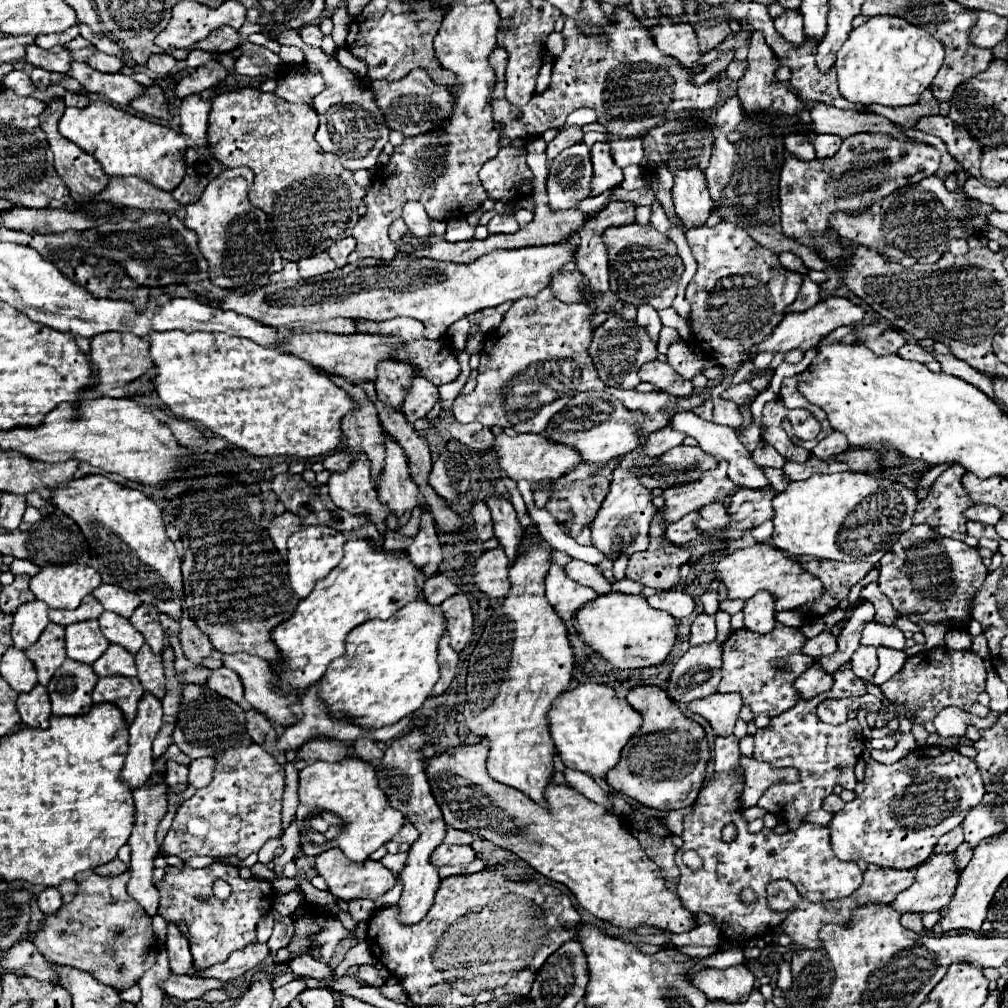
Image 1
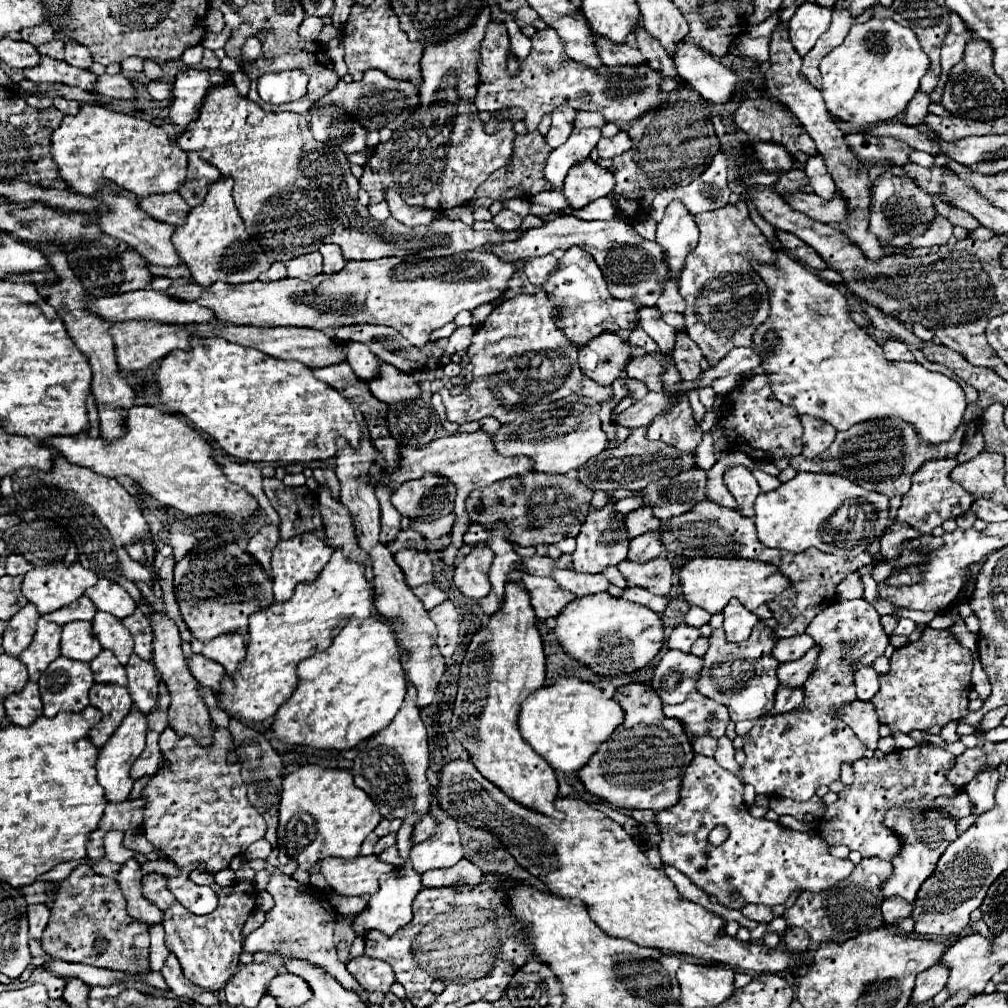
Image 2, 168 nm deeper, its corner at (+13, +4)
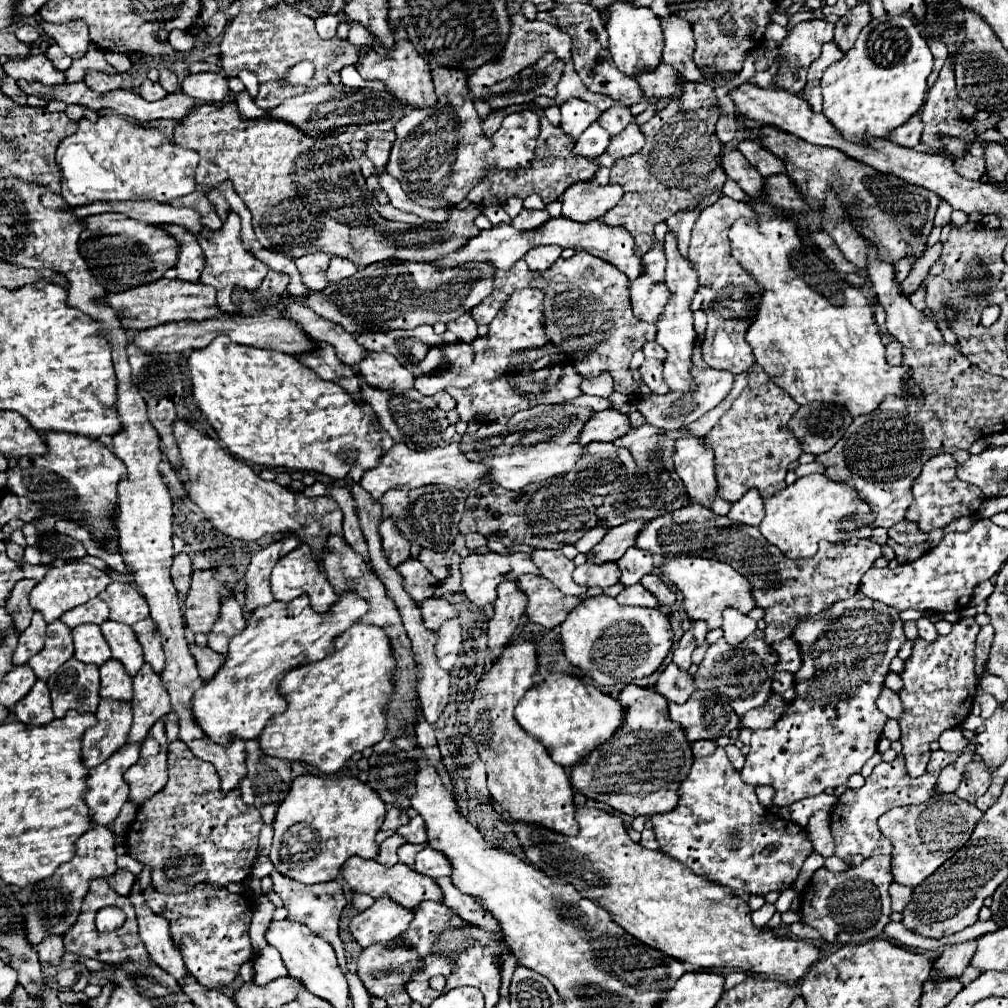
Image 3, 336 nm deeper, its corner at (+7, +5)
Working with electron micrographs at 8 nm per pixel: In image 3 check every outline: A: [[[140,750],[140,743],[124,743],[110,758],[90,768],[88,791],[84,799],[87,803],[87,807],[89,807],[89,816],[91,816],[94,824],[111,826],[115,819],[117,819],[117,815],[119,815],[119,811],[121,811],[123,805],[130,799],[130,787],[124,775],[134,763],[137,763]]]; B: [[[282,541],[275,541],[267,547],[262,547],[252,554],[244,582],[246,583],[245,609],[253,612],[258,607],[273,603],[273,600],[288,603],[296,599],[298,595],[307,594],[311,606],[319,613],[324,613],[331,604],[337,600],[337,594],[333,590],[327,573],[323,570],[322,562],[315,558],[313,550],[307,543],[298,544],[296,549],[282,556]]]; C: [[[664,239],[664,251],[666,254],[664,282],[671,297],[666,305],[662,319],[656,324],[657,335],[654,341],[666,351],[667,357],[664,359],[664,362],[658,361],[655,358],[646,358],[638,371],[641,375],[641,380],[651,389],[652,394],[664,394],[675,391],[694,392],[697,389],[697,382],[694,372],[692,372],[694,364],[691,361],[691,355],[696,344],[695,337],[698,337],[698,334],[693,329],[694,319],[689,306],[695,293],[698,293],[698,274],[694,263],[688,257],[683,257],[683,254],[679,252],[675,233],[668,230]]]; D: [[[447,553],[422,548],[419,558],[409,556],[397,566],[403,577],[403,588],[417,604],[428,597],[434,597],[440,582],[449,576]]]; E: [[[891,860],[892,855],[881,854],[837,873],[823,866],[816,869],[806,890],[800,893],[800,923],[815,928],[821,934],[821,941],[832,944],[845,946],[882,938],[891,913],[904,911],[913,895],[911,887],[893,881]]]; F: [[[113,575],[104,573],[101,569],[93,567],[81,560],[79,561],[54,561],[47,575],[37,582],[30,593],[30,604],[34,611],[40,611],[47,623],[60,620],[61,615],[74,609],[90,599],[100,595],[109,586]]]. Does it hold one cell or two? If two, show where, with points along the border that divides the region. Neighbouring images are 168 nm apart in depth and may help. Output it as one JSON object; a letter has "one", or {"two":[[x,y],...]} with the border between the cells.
{"A":"one","B":{"two":[[281,555],[276,560],[269,575],[270,590],[274,599]]},"C":{"two":[[664,362],[662,379],[670,391]]},"D":{"two":[[419,558],[422,564],[439,582]]},"E":{"two":[[893,881],[887,889],[892,911]]},"F":"one"}

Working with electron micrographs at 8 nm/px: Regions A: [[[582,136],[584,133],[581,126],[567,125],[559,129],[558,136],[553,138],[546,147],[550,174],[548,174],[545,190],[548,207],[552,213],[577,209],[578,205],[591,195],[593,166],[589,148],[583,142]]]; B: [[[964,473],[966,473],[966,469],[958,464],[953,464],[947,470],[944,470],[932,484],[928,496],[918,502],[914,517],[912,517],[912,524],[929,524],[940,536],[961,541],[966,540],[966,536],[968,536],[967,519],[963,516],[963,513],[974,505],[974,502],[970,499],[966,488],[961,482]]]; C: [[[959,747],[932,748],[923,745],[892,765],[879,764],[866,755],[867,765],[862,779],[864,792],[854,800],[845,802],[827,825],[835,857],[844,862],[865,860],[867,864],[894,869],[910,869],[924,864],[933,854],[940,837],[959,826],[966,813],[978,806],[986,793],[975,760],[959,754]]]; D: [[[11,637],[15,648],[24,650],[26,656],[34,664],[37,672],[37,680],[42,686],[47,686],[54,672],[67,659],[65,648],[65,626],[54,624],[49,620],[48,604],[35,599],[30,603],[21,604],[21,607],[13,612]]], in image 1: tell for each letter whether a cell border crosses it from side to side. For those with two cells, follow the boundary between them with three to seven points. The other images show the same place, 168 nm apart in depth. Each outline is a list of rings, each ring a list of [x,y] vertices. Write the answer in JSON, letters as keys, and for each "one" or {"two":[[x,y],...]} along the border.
{"A":{"two":[[581,140],[562,149],[548,162]]},"B":"one","C":"one","D":{"two":[[49,621],[38,636],[25,651]]}}

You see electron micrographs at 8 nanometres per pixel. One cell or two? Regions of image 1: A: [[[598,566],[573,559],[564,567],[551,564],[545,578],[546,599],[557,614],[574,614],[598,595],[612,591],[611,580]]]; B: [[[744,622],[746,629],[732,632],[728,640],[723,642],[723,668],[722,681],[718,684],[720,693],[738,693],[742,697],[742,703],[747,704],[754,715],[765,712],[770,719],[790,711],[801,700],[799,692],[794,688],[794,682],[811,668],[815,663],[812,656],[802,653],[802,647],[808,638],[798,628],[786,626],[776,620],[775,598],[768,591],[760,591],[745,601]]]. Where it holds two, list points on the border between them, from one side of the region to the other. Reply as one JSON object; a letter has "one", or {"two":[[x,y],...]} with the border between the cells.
{"A":{"two":[[564,567],[563,569],[574,580],[591,587],[599,594]]},"B":{"two":[[777,622],[770,631],[764,634],[746,629]]}}

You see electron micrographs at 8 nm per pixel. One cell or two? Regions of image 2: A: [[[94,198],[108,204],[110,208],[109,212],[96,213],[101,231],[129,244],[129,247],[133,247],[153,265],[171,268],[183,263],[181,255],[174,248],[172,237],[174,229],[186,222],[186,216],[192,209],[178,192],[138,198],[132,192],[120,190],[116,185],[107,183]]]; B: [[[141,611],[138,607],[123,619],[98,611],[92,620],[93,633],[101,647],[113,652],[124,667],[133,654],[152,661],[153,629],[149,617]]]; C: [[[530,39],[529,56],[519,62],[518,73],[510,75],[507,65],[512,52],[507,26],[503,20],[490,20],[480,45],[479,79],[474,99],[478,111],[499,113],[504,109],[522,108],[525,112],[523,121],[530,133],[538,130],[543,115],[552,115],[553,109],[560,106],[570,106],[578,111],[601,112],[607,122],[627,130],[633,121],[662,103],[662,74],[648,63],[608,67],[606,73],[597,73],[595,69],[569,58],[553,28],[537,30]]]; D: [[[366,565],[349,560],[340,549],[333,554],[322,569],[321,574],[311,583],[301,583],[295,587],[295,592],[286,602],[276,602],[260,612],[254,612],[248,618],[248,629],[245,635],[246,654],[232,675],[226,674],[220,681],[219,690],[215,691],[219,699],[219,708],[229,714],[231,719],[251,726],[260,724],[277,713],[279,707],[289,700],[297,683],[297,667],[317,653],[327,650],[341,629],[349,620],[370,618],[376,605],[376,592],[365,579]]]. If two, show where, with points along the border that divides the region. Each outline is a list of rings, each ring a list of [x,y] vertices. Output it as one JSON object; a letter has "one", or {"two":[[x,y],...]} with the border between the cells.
{"A":{"two":[[138,198],[138,204],[145,211],[161,221],[171,223],[175,227]]},"B":{"two":[[121,619],[122,625],[131,635],[134,653]]},"C":"one","D":"one"}

